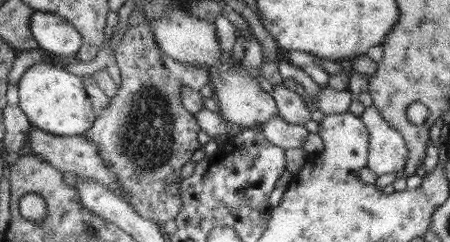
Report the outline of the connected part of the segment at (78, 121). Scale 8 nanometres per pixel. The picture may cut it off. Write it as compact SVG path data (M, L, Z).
M37 63L31 66L16 86L19 95L19 107L28 117L32 126L41 131L58 136L83 136L93 127L96 113L92 102L86 96L84 82L65 68Z

